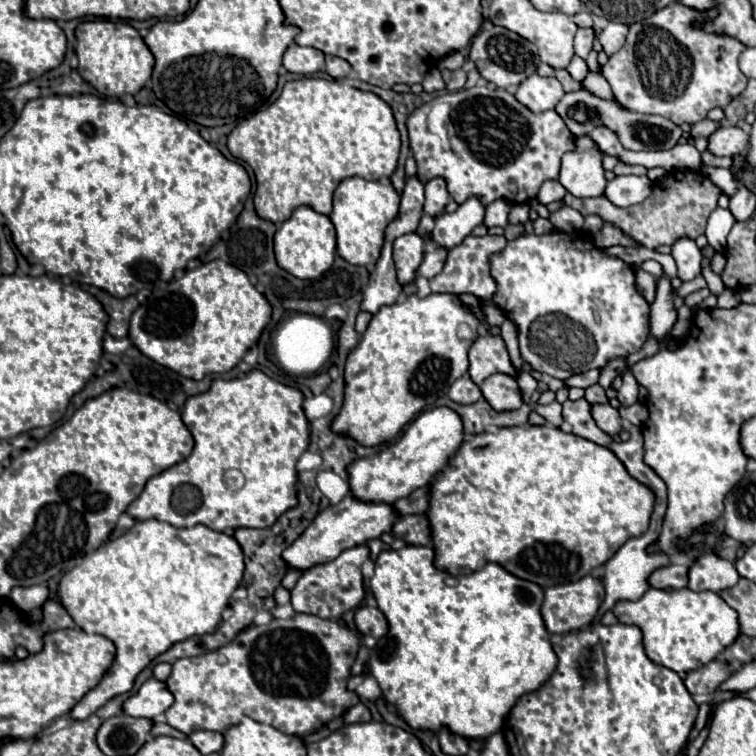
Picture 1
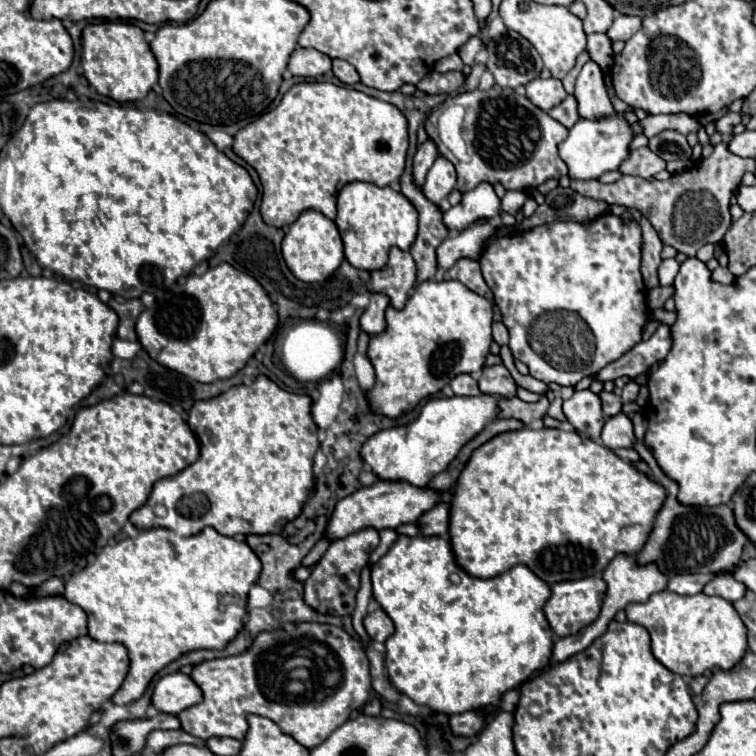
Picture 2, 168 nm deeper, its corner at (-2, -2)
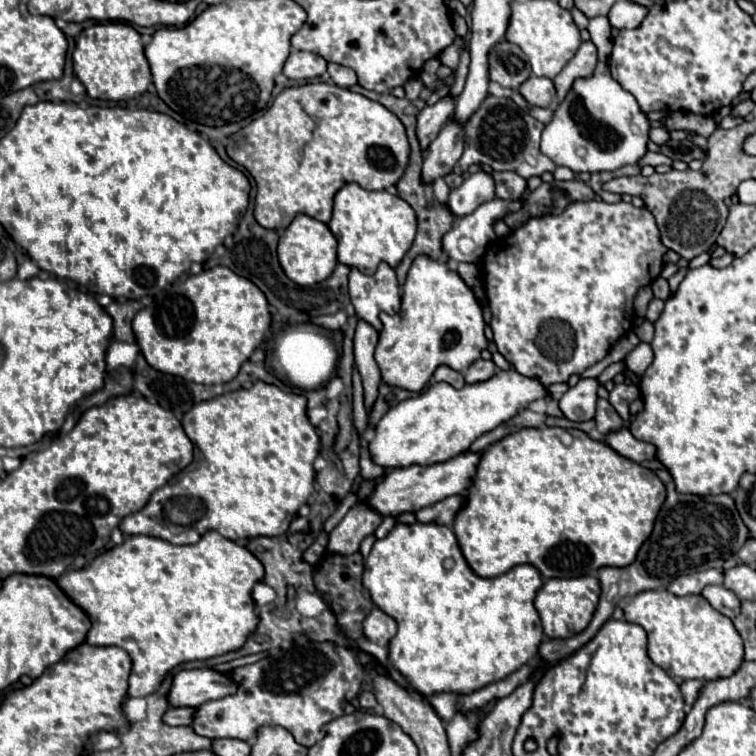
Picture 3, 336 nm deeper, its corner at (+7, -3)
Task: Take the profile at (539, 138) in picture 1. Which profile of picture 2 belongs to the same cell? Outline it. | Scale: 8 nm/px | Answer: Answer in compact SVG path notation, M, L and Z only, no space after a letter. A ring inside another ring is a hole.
M493 86L491 90L463 92L447 104L459 104L465 108L461 136L469 146L469 162L453 158L451 150L439 140L437 112L427 120L427 134L439 146L439 154L449 158L457 168L457 190L473 190L479 182L501 182L505 190L523 190L525 186L541 186L549 178L561 178L567 174L567 164L557 154L557 144L567 138L567 128L555 122L547 112L539 110L527 96L519 96L513 90Z

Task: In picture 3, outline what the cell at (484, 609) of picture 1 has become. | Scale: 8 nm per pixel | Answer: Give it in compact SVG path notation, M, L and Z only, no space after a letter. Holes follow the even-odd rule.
M414 523L414 525L396 525L384 539L378 539L368 555L368 559L364 561L364 587L370 591L370 597L372 601L386 613L390 615L396 623L398 623L398 633L390 639L388 643L388 665L392 669L396 669L400 675L406 677L406 681L424 697L430 697L430 695L438 695L438 693L454 693L454 695L470 695L490 683L496 683L496 681L502 681L506 679L510 673L514 673L518 667L526 665L530 659L534 659L538 655L538 647L542 643L542 623L540 623L540 617L534 609L534 595L540 591L542 587L542 577L538 575L538 571L530 565L516 565L512 567L508 573L504 575L498 575L498 577L492 577L492 579L484 579L484 577L478 577L472 573L472 569L468 567L466 559L462 557L462 551L458 547L458 541L452 533L452 529L448 527L442 527L442 525L434 525L434 523ZM444 559L454 559L454 567L452 571L446 571L442 567Z

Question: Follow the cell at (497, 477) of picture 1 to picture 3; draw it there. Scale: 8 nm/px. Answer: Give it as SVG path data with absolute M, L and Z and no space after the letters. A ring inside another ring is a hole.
M536 427L536 429L518 429L506 437L502 437L500 441L492 443L490 447L486 447L480 455L480 463L476 467L476 475L472 479L472 485L466 489L464 495L464 505L462 509L456 513L454 519L454 535L458 539L458 545L462 549L462 555L466 559L466 563L470 565L470 569L478 575L478 577L498 577L502 573L506 573L508 569L528 563L532 567L538 569L538 573L544 579L550 577L582 577L582 575L596 575L600 567L626 567L636 559L636 553L640 549L640 545L648 539L654 519L662 507L666 499L666 487L664 483L656 477L654 471L640 467L638 463L632 463L630 459L618 455L614 449L610 449L606 443L602 441L594 441L590 439L586 433L578 431L578 429L560 429L560 427ZM568 435L572 437L572 443L564 441L568 439ZM572 571L572 573L570 573Z

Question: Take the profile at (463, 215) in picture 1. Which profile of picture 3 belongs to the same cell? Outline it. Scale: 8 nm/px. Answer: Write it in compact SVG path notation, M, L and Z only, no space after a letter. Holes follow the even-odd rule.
M474 173L458 189L450 193L448 209L456 217L470 215L478 205L494 199L494 179L488 173Z

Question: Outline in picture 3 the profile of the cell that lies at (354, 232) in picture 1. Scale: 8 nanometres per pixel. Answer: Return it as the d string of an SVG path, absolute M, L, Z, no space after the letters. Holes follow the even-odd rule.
M346 183L334 197L330 231L338 241L338 261L366 275L374 275L380 261L396 267L416 237L416 215L412 207L388 191L368 191L358 183Z

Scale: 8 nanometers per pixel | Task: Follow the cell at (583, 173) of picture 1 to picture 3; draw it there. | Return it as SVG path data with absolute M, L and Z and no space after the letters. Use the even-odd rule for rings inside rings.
M598 63L594 75L590 79L578 79L578 83L574 83L574 87L568 91L566 99L556 107L552 121L546 125L542 133L540 149L556 165L568 167L574 173L582 171L598 173L598 171L616 171L618 167L636 163L646 153L646 141L648 141L646 115L640 111L636 99L612 79L608 67L604 63Z

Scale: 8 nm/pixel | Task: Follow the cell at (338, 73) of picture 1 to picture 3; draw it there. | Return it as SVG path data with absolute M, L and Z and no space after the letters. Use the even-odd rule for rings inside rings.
M328 63L328 73L338 87L352 87L356 83L356 73L338 63Z

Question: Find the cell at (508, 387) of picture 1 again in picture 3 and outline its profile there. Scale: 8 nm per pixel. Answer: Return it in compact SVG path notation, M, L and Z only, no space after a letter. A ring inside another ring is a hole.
M478 359L468 367L468 371L464 373L464 379L466 379L466 383L482 383L486 379L492 379L494 375L496 375L494 361Z

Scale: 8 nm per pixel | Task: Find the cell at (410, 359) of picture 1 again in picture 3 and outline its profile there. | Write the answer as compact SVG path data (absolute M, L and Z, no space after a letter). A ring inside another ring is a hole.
M414 259L410 275L402 289L402 307L396 315L380 315L382 331L376 345L376 363L386 385L394 385L406 391L422 391L432 379L440 365L448 365L454 371L466 371L484 349L488 349L488 339L484 337L482 309L472 293L472 289L450 271L446 263L430 263L430 259Z

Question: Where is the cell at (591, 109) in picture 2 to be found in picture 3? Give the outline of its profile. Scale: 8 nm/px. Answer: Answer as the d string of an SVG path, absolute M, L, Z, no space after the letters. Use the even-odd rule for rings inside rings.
M592 41L582 43L578 53L574 55L574 59L554 79L554 85L556 85L556 91L558 91L558 103L562 103L562 99L566 97L566 93L570 91L570 87L574 85L576 79L592 77L596 61L598 61L596 59L596 47L592 45Z

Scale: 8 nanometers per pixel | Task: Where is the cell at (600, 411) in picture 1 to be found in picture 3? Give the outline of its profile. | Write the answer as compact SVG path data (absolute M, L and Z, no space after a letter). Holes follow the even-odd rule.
M626 427L618 429L618 431L612 431L608 433L604 439L604 443L608 443L608 447L612 447L618 455L630 459L630 461L648 461L654 457L654 445L650 443L644 443L644 441L638 441Z

